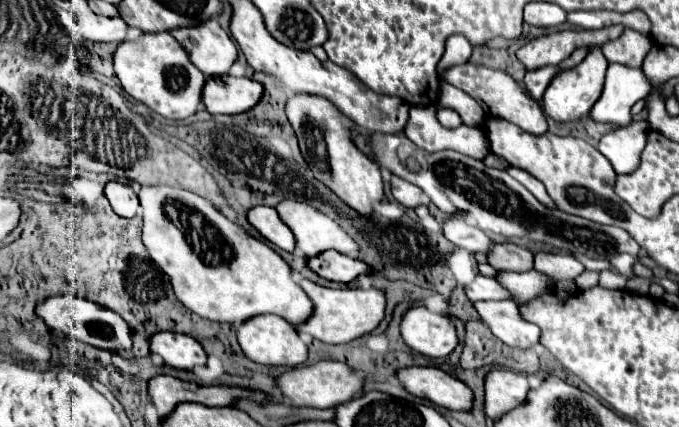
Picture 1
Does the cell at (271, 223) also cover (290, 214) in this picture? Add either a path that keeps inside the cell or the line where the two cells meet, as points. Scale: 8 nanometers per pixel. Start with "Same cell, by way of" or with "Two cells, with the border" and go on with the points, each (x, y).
Two cells, with the border (276, 207), (281, 220), (291, 229), (296, 240), (296, 246)

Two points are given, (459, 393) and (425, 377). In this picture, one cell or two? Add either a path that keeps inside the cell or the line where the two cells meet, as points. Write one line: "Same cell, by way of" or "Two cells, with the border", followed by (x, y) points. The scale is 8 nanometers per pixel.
Same cell, by way of (442, 385)

